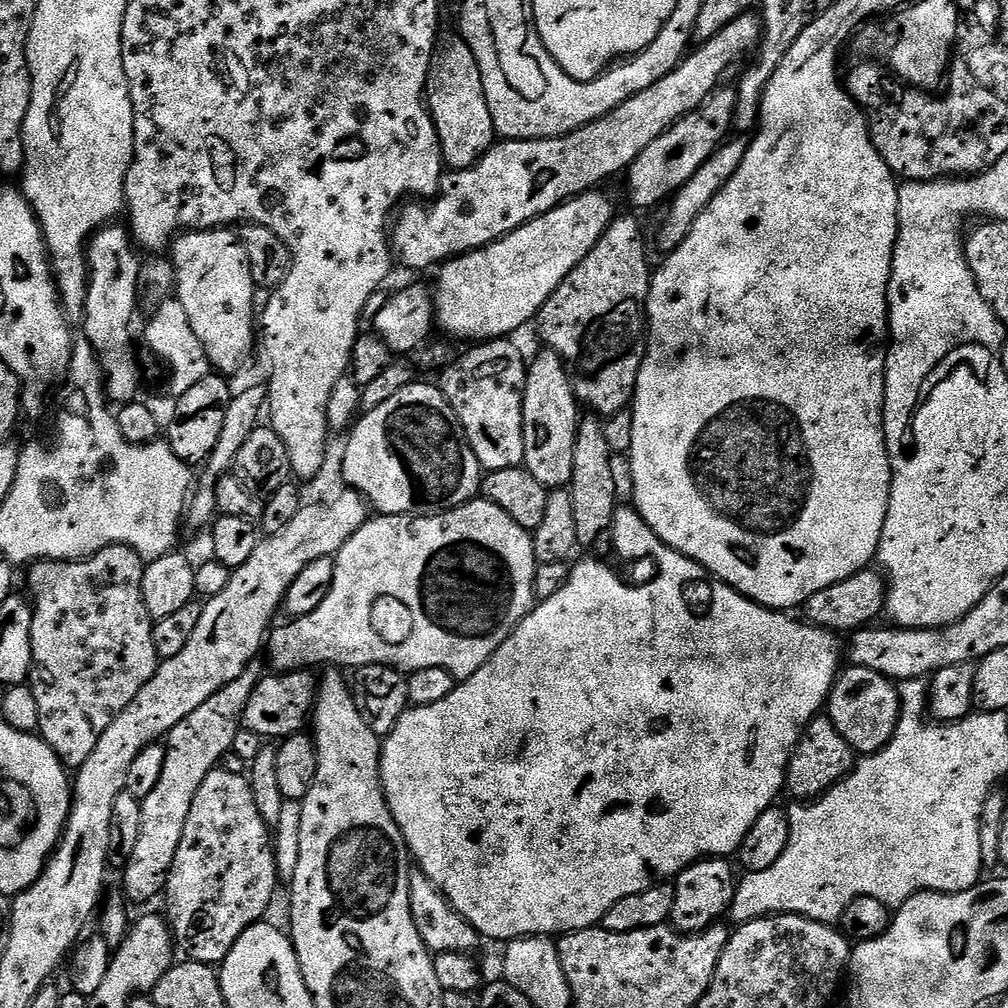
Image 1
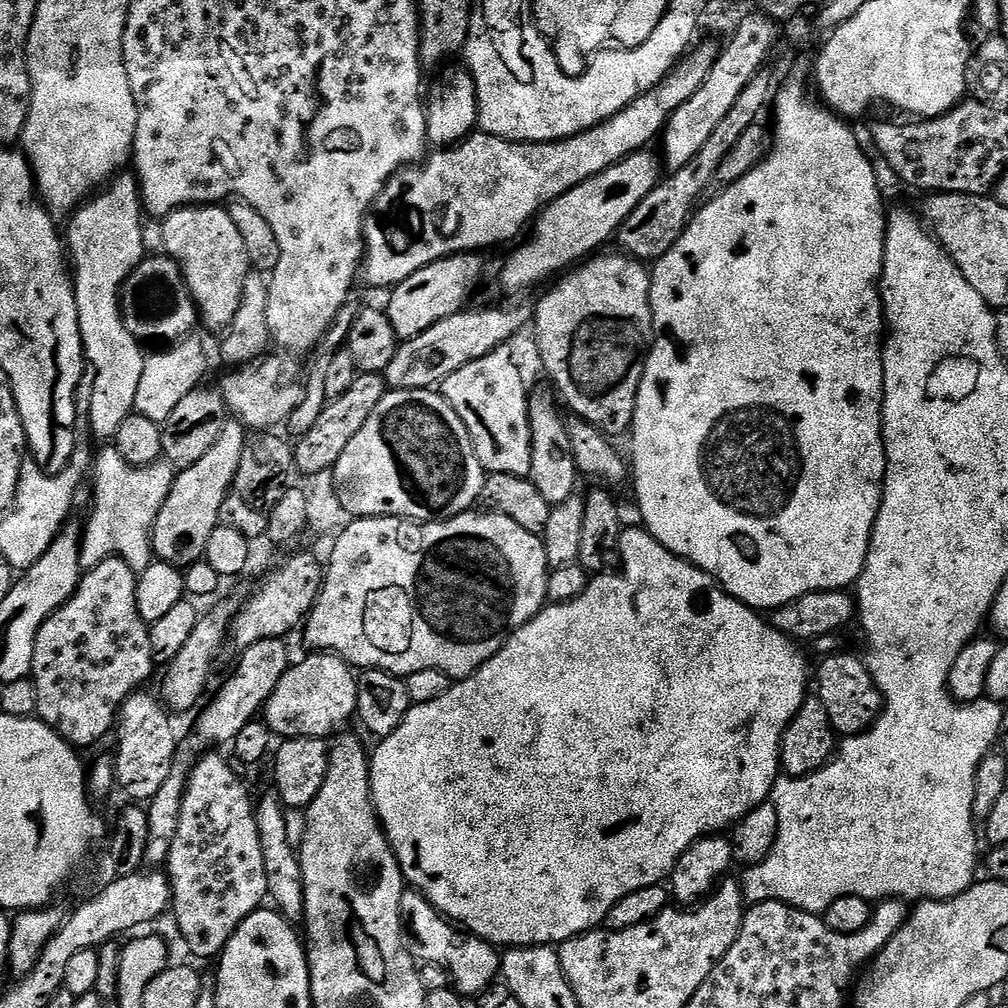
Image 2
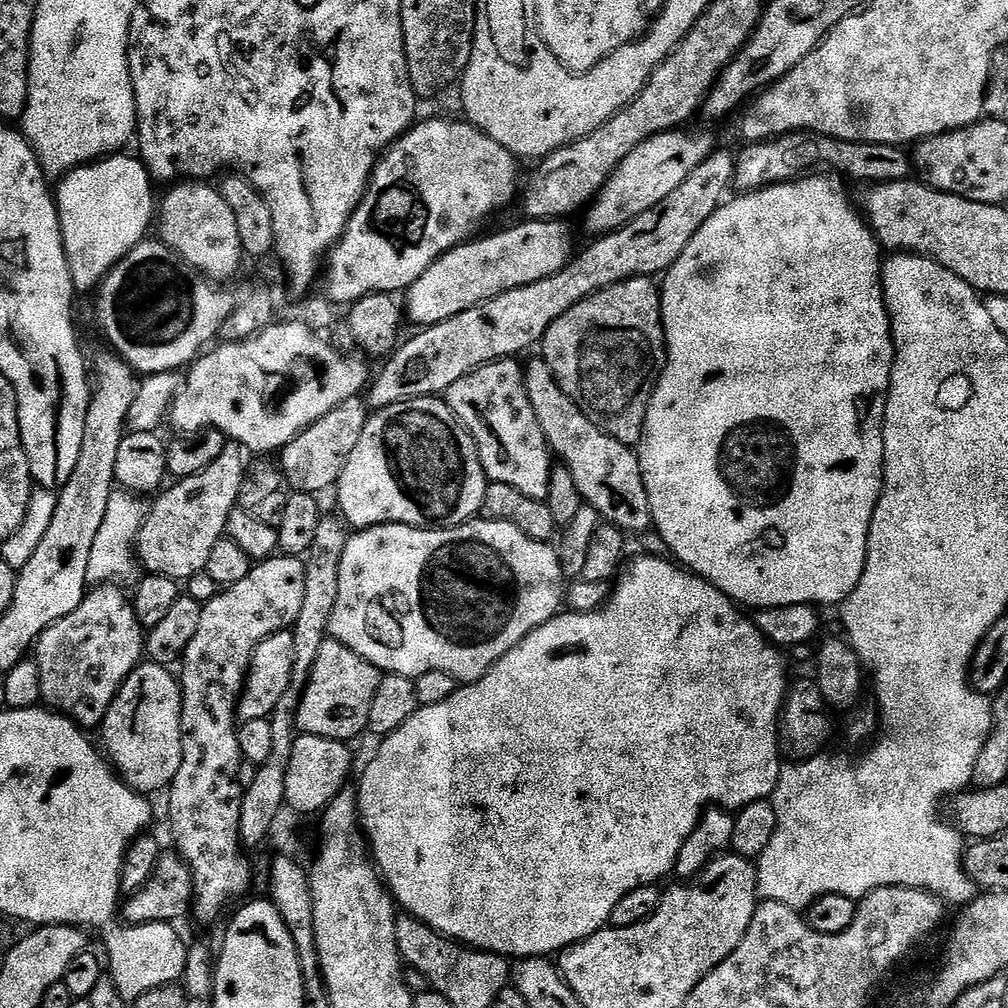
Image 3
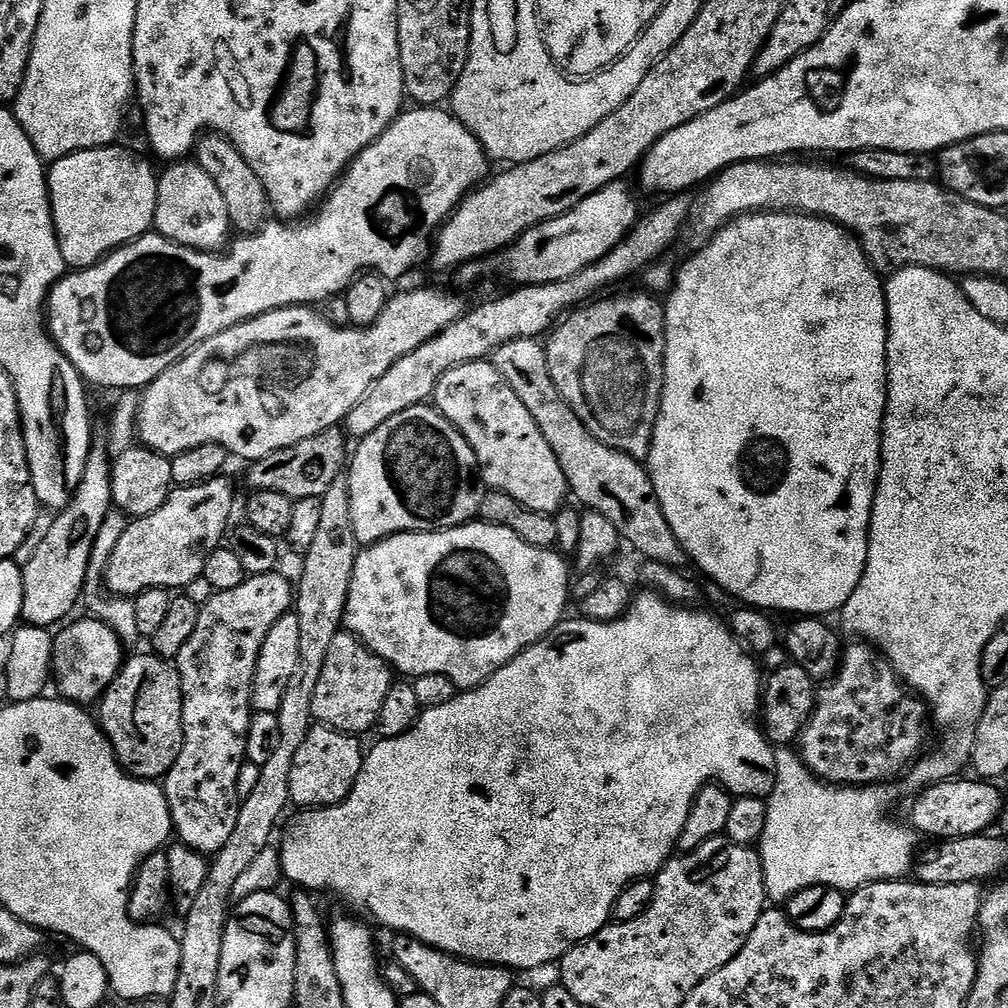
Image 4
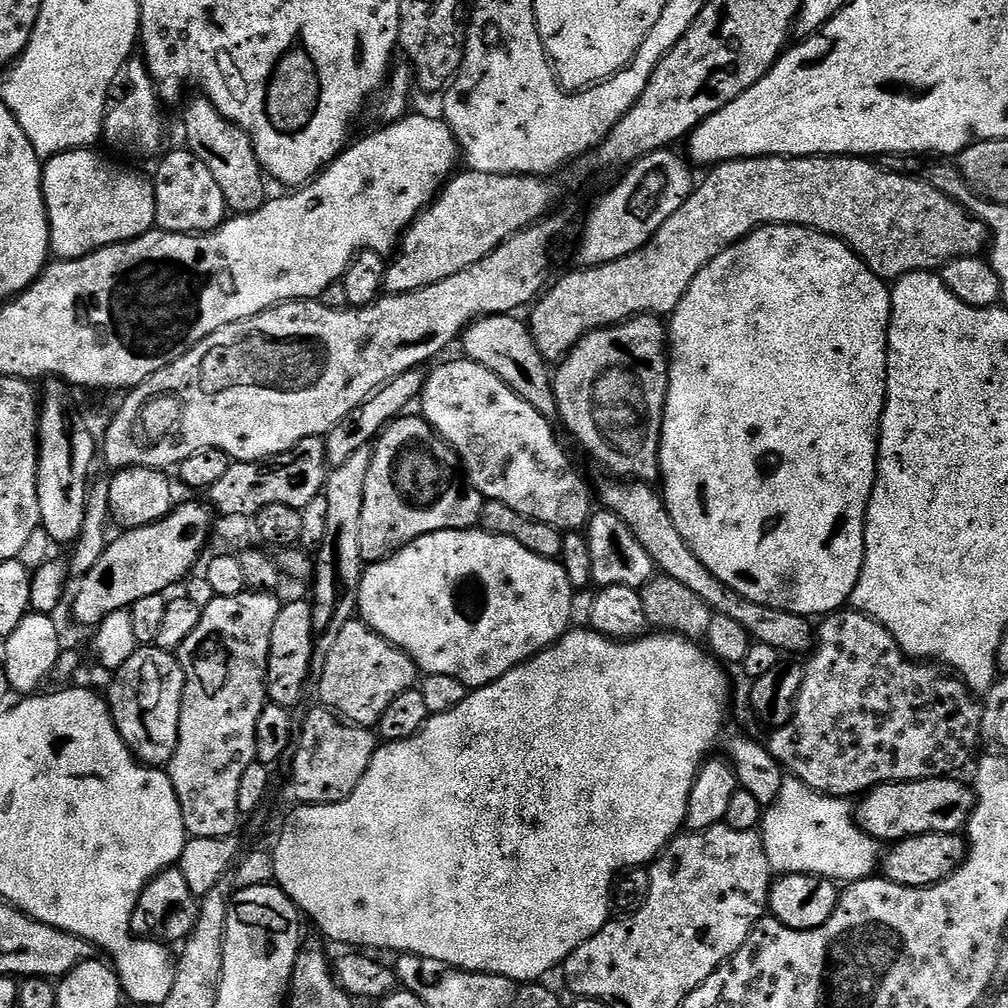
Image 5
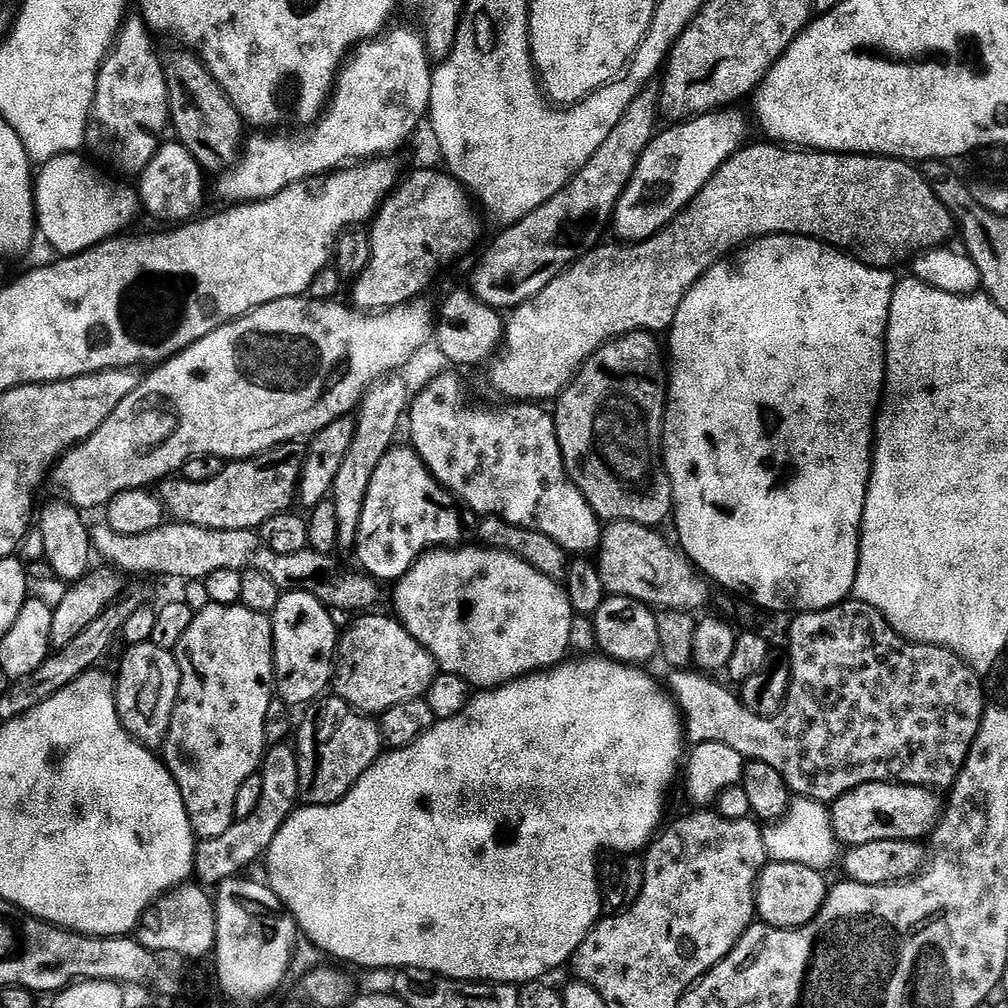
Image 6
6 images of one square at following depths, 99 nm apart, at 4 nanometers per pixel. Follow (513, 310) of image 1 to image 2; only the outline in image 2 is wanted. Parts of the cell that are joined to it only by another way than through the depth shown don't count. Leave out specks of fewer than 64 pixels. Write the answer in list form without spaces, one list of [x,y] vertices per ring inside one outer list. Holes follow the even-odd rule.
[[[645,150],[635,152],[633,156],[610,166],[602,174],[559,196],[539,213],[535,221],[536,237],[526,241],[505,262],[504,269],[500,272],[501,286],[508,292],[520,292],[523,288],[532,288],[535,284],[550,279],[551,276],[559,277],[565,270],[579,265],[583,256],[591,257],[595,248],[602,247],[611,236],[613,239],[619,233],[626,218],[634,214],[637,206],[654,191],[661,179],[661,157],[657,153],[655,156],[652,150]]]

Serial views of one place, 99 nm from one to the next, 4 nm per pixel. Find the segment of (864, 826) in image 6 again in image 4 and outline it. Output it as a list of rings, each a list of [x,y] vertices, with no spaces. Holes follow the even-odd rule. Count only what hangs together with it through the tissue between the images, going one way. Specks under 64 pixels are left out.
[[[979,778],[964,779],[944,780],[941,784],[933,784],[932,787],[923,789],[917,795],[920,797],[912,804],[910,824],[921,837],[937,836],[937,841],[943,842],[979,836],[991,829],[988,827],[999,818],[1000,811],[1004,808],[1004,800],[996,789],[997,785]]]

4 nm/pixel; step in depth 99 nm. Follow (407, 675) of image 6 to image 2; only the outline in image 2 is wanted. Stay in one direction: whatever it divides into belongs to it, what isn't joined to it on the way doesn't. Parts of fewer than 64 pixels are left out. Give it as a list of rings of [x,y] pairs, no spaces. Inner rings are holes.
[[[313,651],[308,655],[312,656],[288,667],[286,674],[282,674],[282,682],[278,682],[274,694],[264,703],[262,719],[277,737],[293,740],[309,736],[324,740],[343,733],[356,716],[358,676],[353,665],[332,652]]]

